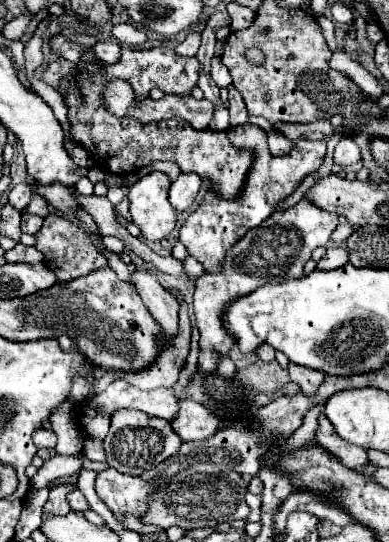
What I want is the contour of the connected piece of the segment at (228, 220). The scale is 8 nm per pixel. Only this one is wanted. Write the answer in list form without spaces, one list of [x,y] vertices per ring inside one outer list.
[[[245,122],[237,128],[227,130],[231,142],[235,146],[245,146],[245,148],[253,148],[257,158],[251,166],[249,178],[247,178],[247,186],[241,192],[239,200],[233,202],[225,202],[223,198],[217,198],[213,192],[205,194],[205,200],[189,214],[189,218],[185,220],[181,232],[179,232],[179,240],[183,242],[183,246],[187,248],[187,252],[197,258],[205,270],[219,270],[225,252],[239,240],[243,238],[245,232],[249,232],[251,228],[259,226],[265,218],[269,218],[275,212],[277,202],[281,202],[283,198],[287,198],[307,174],[317,172],[317,168],[323,164],[323,158],[327,154],[327,144],[325,142],[309,142],[305,138],[299,138],[293,142],[293,148],[283,154],[283,156],[273,156],[267,148],[267,134],[251,124]]]

